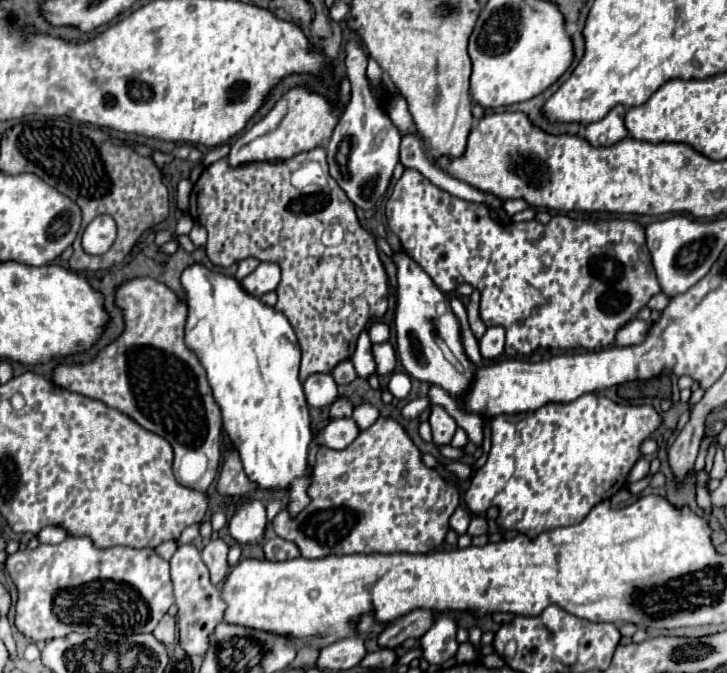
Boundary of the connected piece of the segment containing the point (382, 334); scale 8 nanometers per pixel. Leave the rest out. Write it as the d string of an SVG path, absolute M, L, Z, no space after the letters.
M376 320L376 322L370 326L368 334L370 334L370 340L372 340L374 344L380 344L380 342L386 342L386 340L390 338L390 328L388 328L388 324L384 324L382 320Z

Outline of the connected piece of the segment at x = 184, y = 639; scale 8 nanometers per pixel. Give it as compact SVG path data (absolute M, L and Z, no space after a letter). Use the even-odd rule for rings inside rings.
M184 544L176 550L170 560L174 598L178 604L178 634L180 646L188 656L204 656L210 650L210 636L214 628L224 620L226 602L220 596L220 590L210 582L206 564L200 558L200 552L192 544Z

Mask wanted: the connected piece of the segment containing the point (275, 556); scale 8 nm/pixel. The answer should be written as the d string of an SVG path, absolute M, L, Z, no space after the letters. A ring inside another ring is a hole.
M272 534L274 538L268 538L264 542L264 556L266 560L272 560L272 562L280 562L280 560L290 560L290 558L298 558L300 556L300 550L294 542L288 542L276 534Z

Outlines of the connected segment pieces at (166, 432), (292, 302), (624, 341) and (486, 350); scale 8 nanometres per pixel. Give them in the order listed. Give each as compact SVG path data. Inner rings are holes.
M134 278L122 284L116 290L116 306L124 316L122 334L112 340L106 348L102 348L92 362L82 364L56 364L52 372L52 382L70 392L78 392L86 398L94 398L104 402L110 408L116 408L138 422L142 428L166 438L174 448L174 470L178 472L180 460L190 450L200 450L208 456L206 474L192 484L196 490L208 490L214 480L220 464L220 432L222 432L222 416L220 408L212 396L212 388L206 378L206 370L200 364L198 356L184 344L184 326L188 318L188 304L180 300L168 286L154 278Z
M312 148L308 152L300 152L284 162L254 162L238 168L230 168L226 160L218 160L204 168L200 178L196 180L190 194L190 216L194 222L202 224L208 230L206 254L214 266L232 266L244 258L258 258L260 262L274 262L282 270L282 280L276 288L278 302L274 306L276 312L282 312L292 324L300 350L302 350L302 366L300 366L300 382L304 382L310 374L324 372L328 374L338 362L352 356L356 348L356 340L360 330L380 316L384 316L388 308L388 278L386 272L382 276L382 262L378 258L376 240L370 232L362 230L354 204L346 200L346 194L338 188L336 180L328 176L326 186L306 186L302 190L290 184L292 172L300 168L304 160L320 162L322 170L326 166L324 148ZM330 224L340 224L344 228L344 240L340 246L328 248L322 244L320 236Z
M630 320L628 324L624 324L618 332L616 332L616 340L614 346L632 346L632 344L640 344L646 336L646 328L650 328L648 322L644 320Z
M490 326L480 338L480 354L484 360L494 360L504 354L506 330L502 326Z

